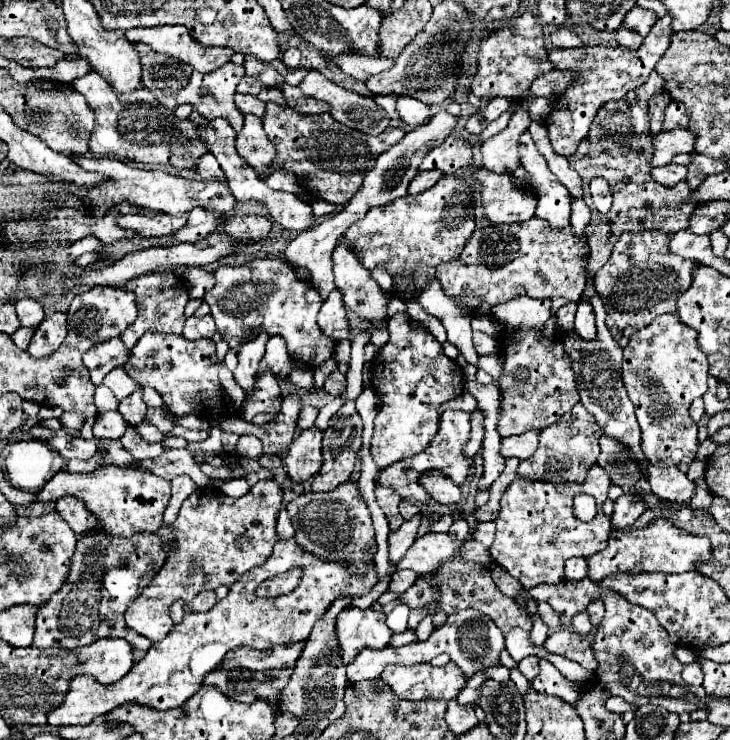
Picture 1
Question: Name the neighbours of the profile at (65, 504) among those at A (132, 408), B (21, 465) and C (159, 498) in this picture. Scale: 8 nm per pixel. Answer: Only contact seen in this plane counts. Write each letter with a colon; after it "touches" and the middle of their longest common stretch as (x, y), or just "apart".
A: apart
B: apart
C: touches (83, 504)

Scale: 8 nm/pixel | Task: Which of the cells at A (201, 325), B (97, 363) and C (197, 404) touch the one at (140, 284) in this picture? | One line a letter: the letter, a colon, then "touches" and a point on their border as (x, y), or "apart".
A: touches (183, 325)
B: touches (125, 346)
C: touches (152, 331)

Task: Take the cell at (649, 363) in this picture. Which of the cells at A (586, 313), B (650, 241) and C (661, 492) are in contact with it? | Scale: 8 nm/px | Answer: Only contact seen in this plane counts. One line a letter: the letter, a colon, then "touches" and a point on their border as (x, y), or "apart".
A: apart
B: touches (639, 329)
C: touches (662, 466)

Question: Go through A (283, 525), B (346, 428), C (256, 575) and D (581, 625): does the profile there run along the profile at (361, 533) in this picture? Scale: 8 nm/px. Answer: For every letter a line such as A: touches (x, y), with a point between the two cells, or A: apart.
A: touches (291, 521)
B: touches (332, 489)
C: touches (332, 560)
D: apart

